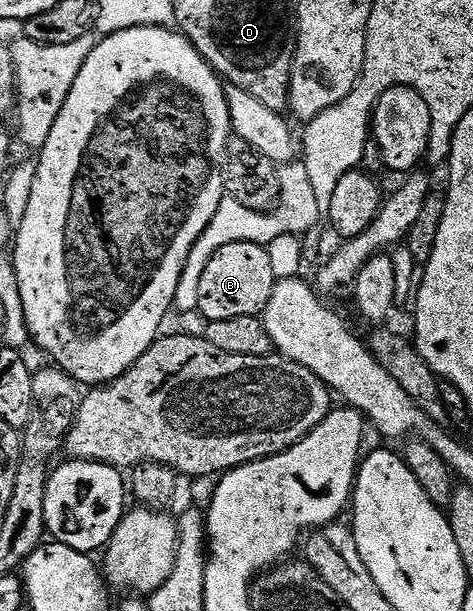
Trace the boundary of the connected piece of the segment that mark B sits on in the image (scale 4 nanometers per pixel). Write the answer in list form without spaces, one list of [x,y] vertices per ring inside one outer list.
[[[232,242],[215,256],[203,268],[203,276],[199,276],[198,315],[205,317],[206,323],[215,320],[231,320],[235,316],[260,315],[265,309],[267,300],[271,300],[273,286],[279,279],[273,267],[275,259],[268,254],[266,247],[260,242]]]

